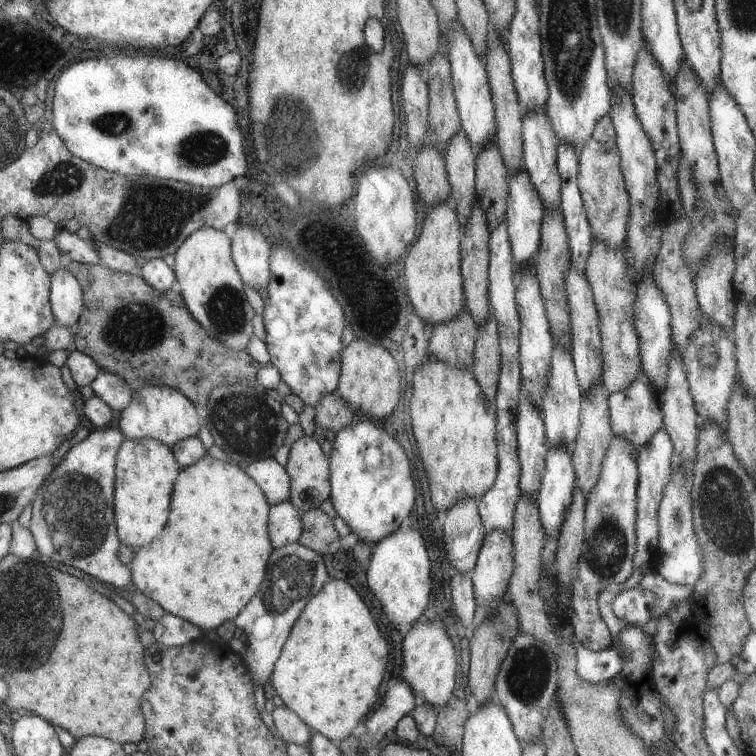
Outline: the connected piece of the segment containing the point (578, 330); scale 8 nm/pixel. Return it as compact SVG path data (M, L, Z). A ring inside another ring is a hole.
M571 268L566 274L566 297L570 313L570 352L574 361L574 371L578 378L580 392L586 393L600 381L602 382L601 332L594 295L585 274Z

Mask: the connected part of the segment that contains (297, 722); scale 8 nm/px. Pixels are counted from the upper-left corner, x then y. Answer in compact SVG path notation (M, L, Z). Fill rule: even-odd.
M285 705L275 707L271 712L278 736L286 743L305 745L313 734L311 729L297 713L291 712Z

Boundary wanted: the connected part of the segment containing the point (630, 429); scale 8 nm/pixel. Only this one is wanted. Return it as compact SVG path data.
M639 372L637 379L624 391L609 394L609 421L615 437L624 437L635 448L643 446L662 426L662 411L659 393Z

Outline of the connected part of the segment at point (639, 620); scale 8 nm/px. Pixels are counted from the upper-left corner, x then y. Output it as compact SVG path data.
M632 588L618 592L613 611L627 626L641 626L649 620L649 609L654 608L654 594L647 589Z

